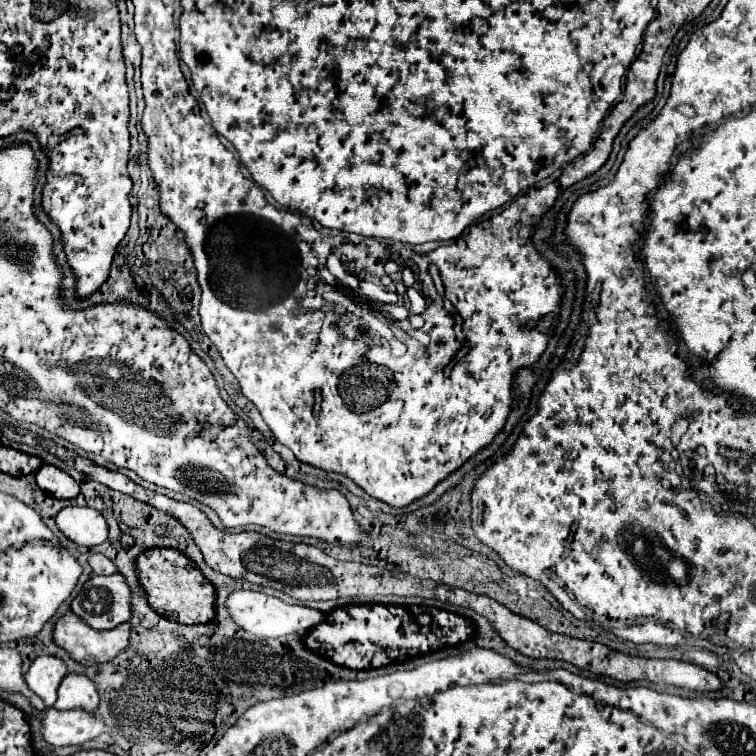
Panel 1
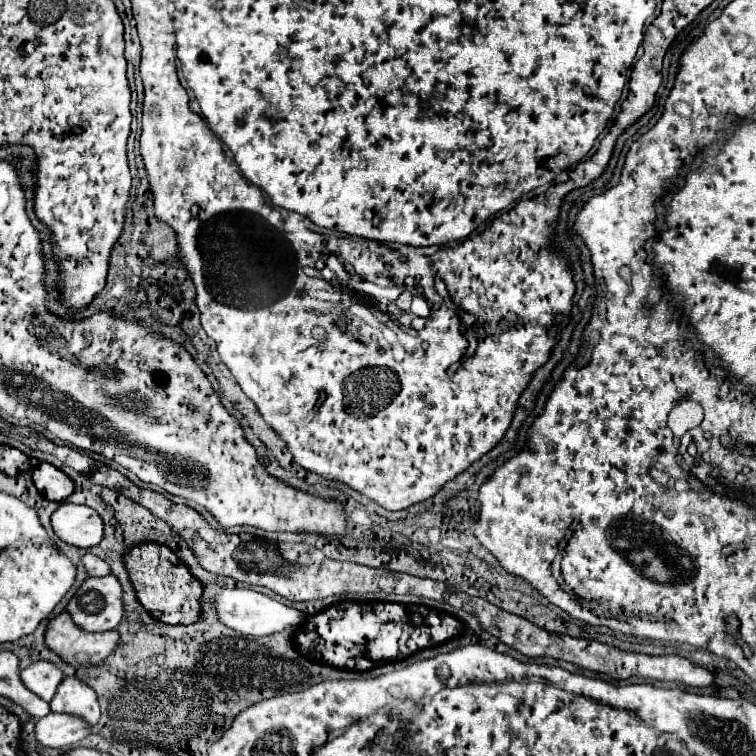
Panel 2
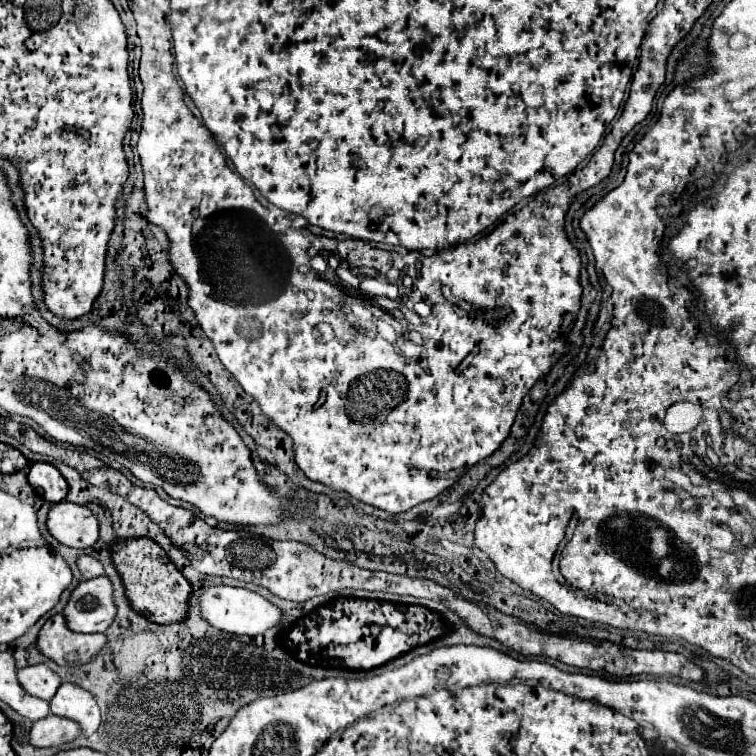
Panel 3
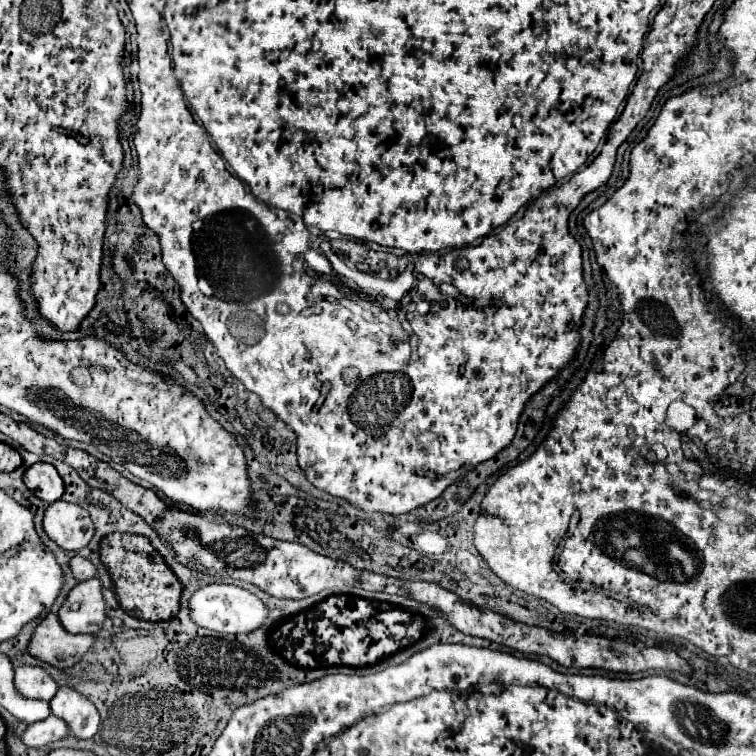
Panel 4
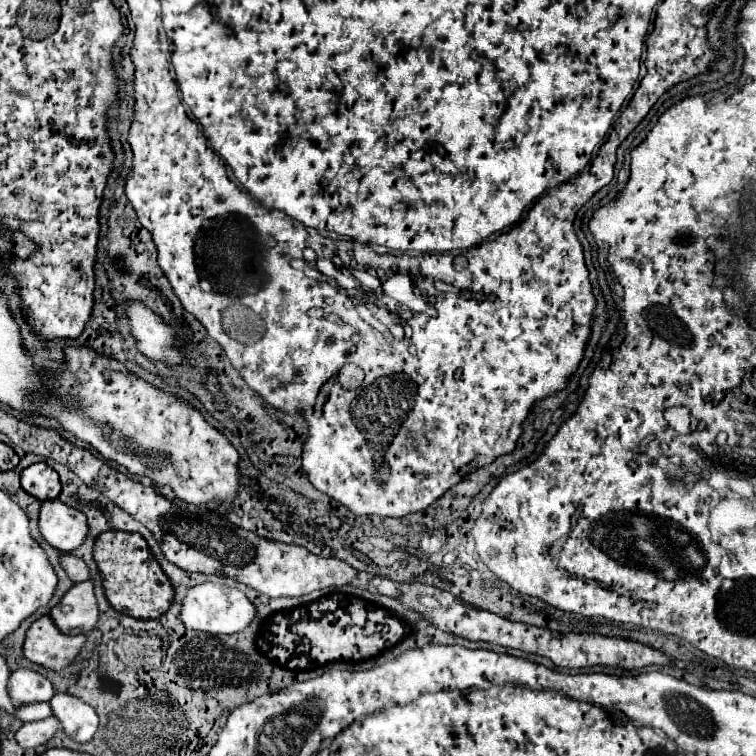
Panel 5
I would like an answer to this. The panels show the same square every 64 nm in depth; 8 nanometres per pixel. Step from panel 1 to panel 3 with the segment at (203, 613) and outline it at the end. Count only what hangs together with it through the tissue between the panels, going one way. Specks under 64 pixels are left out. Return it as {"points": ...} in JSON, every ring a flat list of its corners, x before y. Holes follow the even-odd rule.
{"points":[[146,538,116,542,116,546,112,546,112,558,116,558,116,568,124,578,128,600,132,602,132,608,136,608,136,612,142,612,156,624,174,624,182,622,188,616,192,584,156,542]]}

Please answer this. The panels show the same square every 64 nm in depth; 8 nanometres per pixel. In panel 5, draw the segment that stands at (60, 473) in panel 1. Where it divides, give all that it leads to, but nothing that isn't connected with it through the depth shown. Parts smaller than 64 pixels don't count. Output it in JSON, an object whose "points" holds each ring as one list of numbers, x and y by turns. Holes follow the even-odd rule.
{"points":[[38,462,24,468,20,474,20,480,22,480,24,490,42,502,56,500,62,490,56,470,52,470,46,462]]}

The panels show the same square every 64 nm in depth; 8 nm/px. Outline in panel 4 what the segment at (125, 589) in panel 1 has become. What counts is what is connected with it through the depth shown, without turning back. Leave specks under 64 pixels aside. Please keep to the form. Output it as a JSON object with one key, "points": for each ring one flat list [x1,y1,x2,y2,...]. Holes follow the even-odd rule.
{"points":[[90,578,74,586,60,608,58,618,72,634,98,634,108,618,102,582,98,578]]}

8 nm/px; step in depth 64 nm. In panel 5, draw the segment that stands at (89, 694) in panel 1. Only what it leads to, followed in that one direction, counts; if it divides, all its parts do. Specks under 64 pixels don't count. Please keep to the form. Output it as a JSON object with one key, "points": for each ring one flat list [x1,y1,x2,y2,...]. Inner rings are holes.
{"points":[[56,692,50,700,54,716,62,722,64,732,76,742,88,742,98,730,98,714,84,700,68,694]]}

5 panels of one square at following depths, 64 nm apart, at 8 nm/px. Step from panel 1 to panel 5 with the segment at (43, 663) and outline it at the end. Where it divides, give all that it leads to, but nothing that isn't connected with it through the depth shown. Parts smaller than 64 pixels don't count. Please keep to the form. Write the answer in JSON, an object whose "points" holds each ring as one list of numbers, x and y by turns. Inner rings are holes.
{"points":[[18,668,12,672,10,682,10,698,14,704,30,704,30,702,50,702,54,696,52,682,40,672]]}

